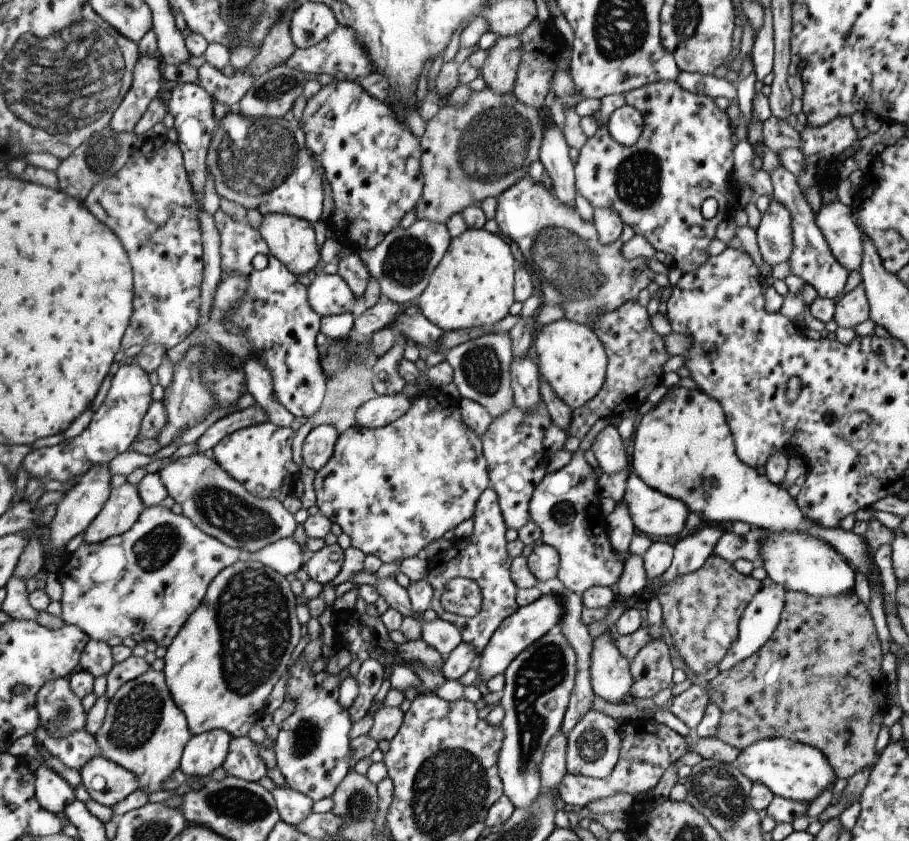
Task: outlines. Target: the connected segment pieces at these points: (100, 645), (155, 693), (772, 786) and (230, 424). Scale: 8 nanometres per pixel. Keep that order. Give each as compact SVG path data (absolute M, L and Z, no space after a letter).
M90 639L80 656L79 669L94 676L107 676L115 666L111 647L106 641Z
M152 669L139 678L122 684L116 690L116 694L108 700L104 721L95 735L95 740L101 749L100 756L110 759L115 764L126 768L128 772L132 772L138 778L138 789L146 790L148 796L164 790L164 782L170 778L170 774L174 770L180 768L184 746L188 744L190 738L192 738L192 734L188 728L187 719L182 710L174 704L163 672L156 672Z
M783 737L756 740L748 748L740 750L734 765L750 782L764 784L775 796L800 804L811 804L812 800L820 796L820 792L838 780L820 750Z
M252 404L252 406L245 410L235 411L218 420L215 424L212 424L212 426L196 440L196 444L198 444L198 454L204 454L206 450L213 449L222 438L233 434L239 429L267 421L268 416L266 416L266 412L264 412L258 404Z

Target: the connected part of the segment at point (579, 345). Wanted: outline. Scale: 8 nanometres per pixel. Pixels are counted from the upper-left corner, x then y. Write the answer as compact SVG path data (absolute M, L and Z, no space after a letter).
M567 318L539 327L537 331L533 345L538 354L539 376L570 409L581 408L600 392L605 382L608 358L602 342L590 327Z

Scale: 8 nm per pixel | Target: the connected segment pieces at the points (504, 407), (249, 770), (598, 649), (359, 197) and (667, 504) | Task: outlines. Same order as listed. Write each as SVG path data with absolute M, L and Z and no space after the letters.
M489 333L446 352L447 362L453 370L453 382L458 386L460 396L484 406L491 418L500 418L514 403L510 376L513 358L511 345L508 333Z
M248 736L233 738L222 767L227 775L256 783L267 775L267 766L260 758L258 745Z
M608 633L592 639L592 666L590 678L596 696L611 704L626 704L622 699L630 696L630 686L634 682L630 673L630 664L616 647Z
M333 80L327 86L322 86L312 98L308 98L303 115L299 125L301 126L302 132L305 135L305 144L313 154L315 161L322 166L323 172L325 173L326 179L330 182L330 190L332 190L332 198L334 198L334 212L332 212L332 220L338 228L338 232L346 234L346 238L350 240L352 238L352 248L358 246L358 248L364 248L364 250L374 249L384 238L391 232L394 232L399 228L400 220L416 206L417 202L422 197L424 176L420 172L421 162L421 148L420 139L416 138L409 129L408 124L404 119L396 118L396 114L392 112L392 108L388 106L388 103L380 102L376 98L372 98L364 88L359 84L359 81L342 81Z
M629 472L623 500L628 506L628 512L630 512L630 518L635 530L646 536L656 536L656 538L668 538L668 536L680 534L685 528L686 519L690 513L684 502L664 496L664 494L653 490L634 472Z

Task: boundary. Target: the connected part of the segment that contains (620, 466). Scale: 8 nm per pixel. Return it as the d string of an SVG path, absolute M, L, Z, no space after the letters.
M606 426L598 434L591 449L594 452L594 456L596 456L599 468L605 474L614 475L630 468L624 441L615 426Z

